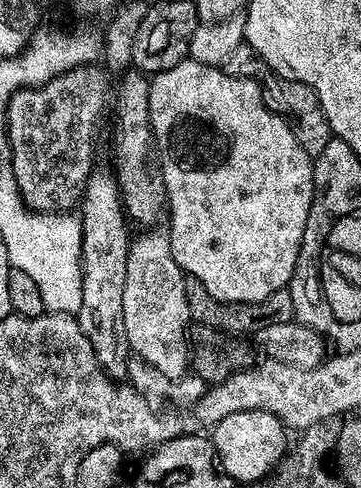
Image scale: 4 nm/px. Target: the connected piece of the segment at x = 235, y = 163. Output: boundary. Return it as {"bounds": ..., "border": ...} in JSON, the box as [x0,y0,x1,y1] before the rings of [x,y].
{"bounds":[148,60,314,302],"border":[[[187,60],[176,64],[176,68],[168,68],[150,78],[148,108],[152,142],[156,147],[157,157],[158,154],[162,157],[160,181],[164,187],[165,201],[168,203],[168,216],[170,212],[168,233],[172,244],[172,256],[176,264],[180,264],[182,273],[200,280],[200,284],[208,288],[208,296],[212,296],[218,302],[259,302],[272,296],[272,292],[287,289],[290,277],[294,275],[300,244],[304,240],[304,228],[308,224],[308,212],[314,199],[314,164],[312,155],[300,148],[288,123],[266,107],[261,86],[252,78],[228,76],[222,71],[221,66],[209,66]]]}

